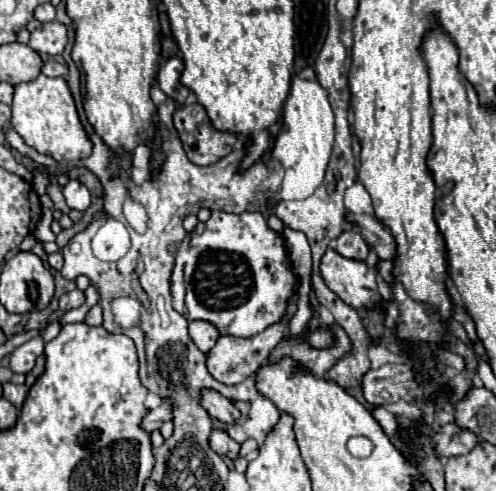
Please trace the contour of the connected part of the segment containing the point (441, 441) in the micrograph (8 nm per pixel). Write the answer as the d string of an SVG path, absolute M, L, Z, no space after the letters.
M456 423L442 425L436 435L432 437L436 443L436 453L442 457L456 457L466 455L478 445L478 435L470 429L462 429Z

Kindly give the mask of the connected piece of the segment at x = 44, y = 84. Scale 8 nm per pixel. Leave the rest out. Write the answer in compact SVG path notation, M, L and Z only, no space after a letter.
M40 73L34 81L18 83L14 87L10 123L26 145L34 147L38 153L50 155L58 163L86 159L92 153L92 143L80 125L72 93L62 77L46 77Z

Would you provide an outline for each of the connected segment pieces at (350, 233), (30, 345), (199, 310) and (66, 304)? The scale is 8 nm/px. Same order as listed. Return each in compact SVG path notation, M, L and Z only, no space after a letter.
M356 229L342 231L342 235L336 239L336 247L334 249L342 257L356 259L356 261L364 261L368 257L368 245L366 245L364 237Z
M34 337L28 343L14 349L14 353L10 355L10 369L14 373L26 375L34 369L34 363L36 363L38 355L42 355L42 353L44 353L44 341L42 341L42 337Z
M212 211L206 223L198 223L192 233L180 243L176 265L172 271L172 301L174 309L188 321L208 321L220 335L234 337L254 337L266 327L280 323L286 315L288 301L294 295L294 271L286 253L286 243L282 233L268 227L262 213L224 213Z
M74 289L74 291L66 293L66 295L62 295L62 299L60 299L60 309L62 309L62 313L66 313L66 311L70 311L70 309L80 307L82 303L84 303L84 293L78 291L78 289Z

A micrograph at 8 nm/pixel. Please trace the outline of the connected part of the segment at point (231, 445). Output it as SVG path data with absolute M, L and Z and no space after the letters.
M214 429L214 431L212 431L212 435L210 435L210 447L212 447L218 455L226 455L226 457L230 457L232 461L236 461L238 455L240 455L240 445L238 445L234 439L230 439L228 433L222 431L222 429Z

